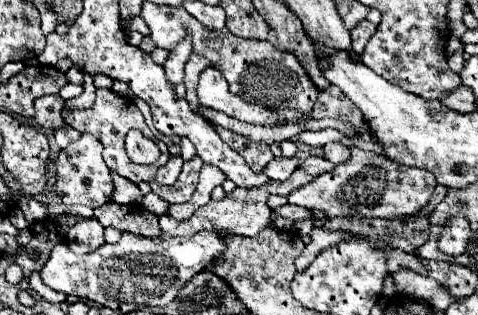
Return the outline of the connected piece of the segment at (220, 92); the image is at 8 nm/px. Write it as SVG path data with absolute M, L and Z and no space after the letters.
M208 66L200 74L196 94L198 94L198 100L200 100L202 106L210 106L214 110L220 110L220 112L224 112L224 114L228 114L232 118L238 118L238 120L250 122L250 124L274 126L276 122L296 122L296 120L302 120L300 114L290 112L290 110L274 112L274 110L266 110L262 106L246 104L240 96L230 94L226 78L212 66Z

